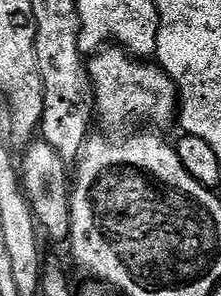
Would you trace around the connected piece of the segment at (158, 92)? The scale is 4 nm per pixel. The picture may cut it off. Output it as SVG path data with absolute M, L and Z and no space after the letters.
M108 45L102 51L90 56L87 72L91 78L91 84L95 90L95 114L107 127L115 127L118 123L143 123L139 125L150 125L155 129L167 127L174 124L179 109L179 91L175 83L163 71L163 68L151 61L136 59L135 56L127 54L118 45Z

